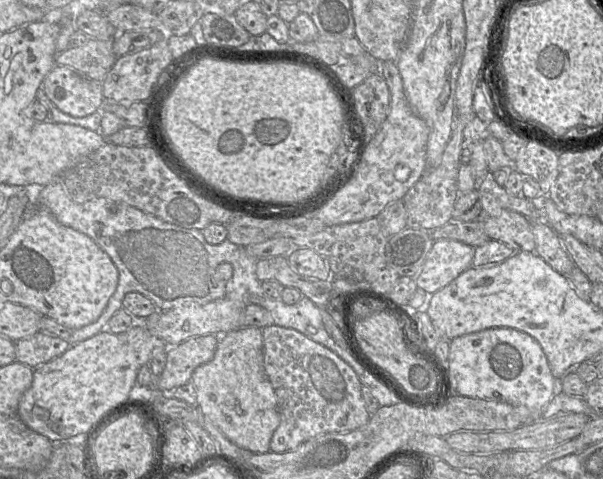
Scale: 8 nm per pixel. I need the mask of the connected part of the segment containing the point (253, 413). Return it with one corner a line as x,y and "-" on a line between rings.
242,327
219,336
211,361
192,374
197,406
233,443
252,453
270,451
270,441
280,424
277,396
263,362
262,329

